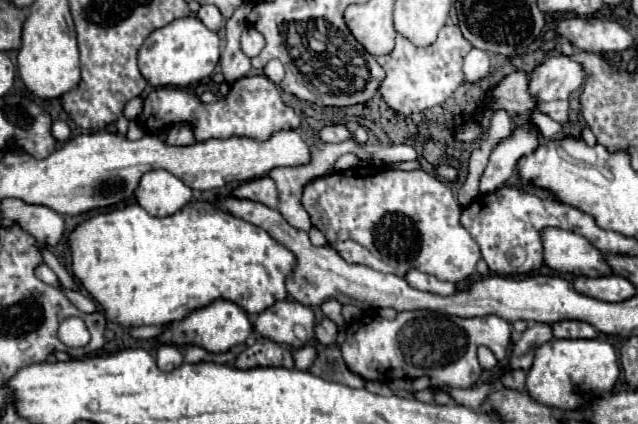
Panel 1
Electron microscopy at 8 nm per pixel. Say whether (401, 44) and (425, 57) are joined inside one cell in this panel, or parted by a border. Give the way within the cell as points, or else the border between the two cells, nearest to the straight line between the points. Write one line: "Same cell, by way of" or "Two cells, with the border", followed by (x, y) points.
Same cell, by way of (423, 59)

